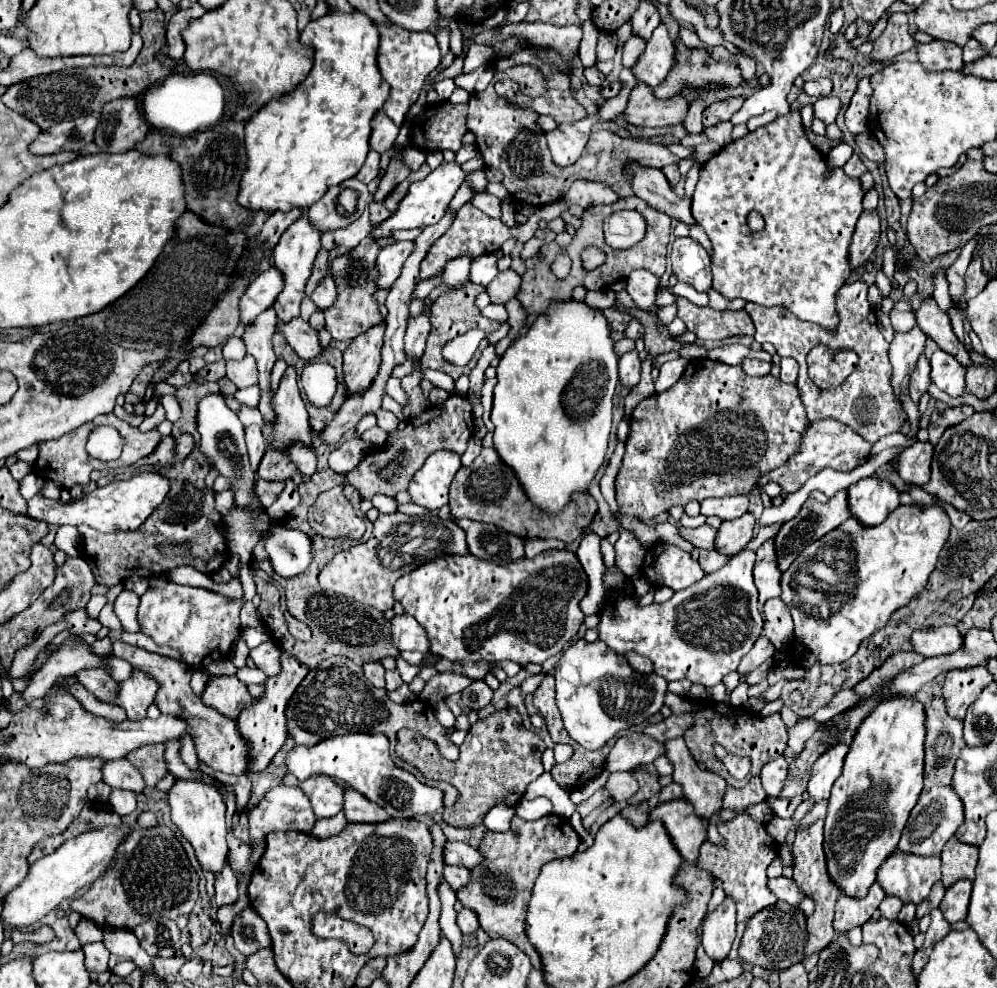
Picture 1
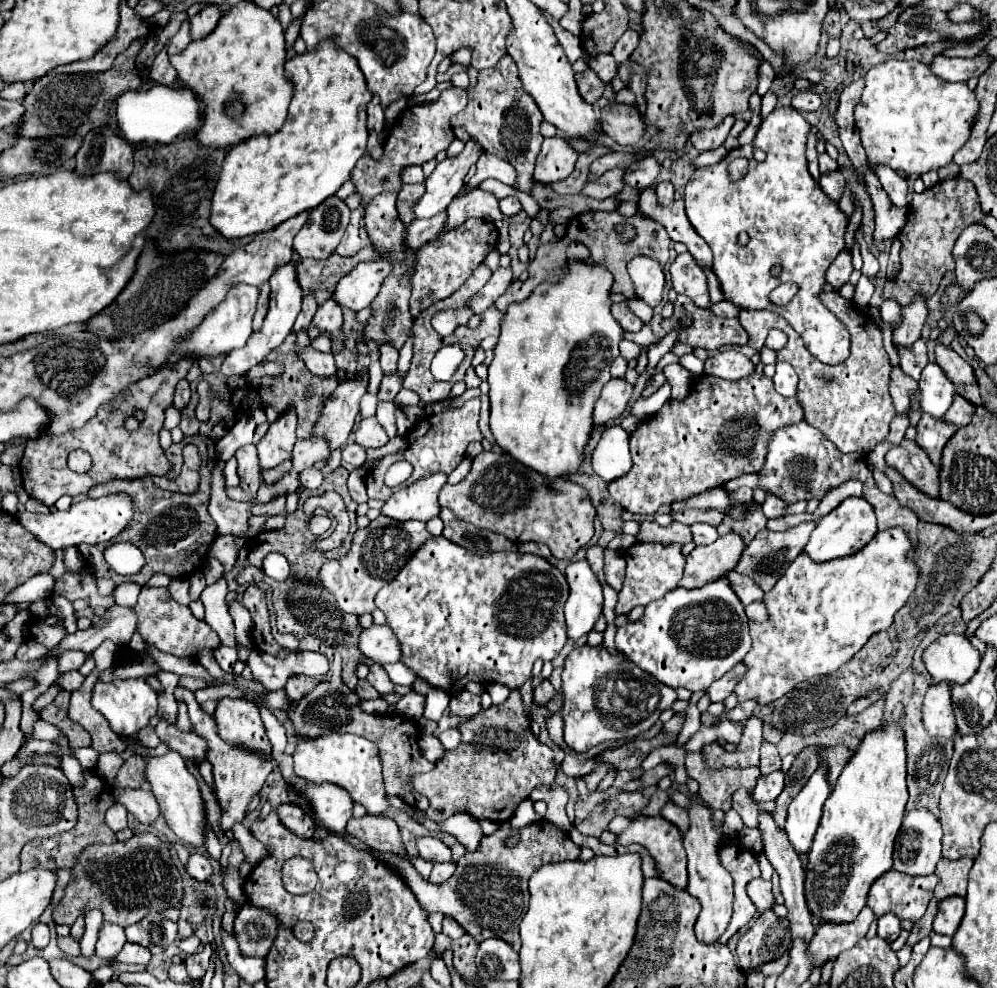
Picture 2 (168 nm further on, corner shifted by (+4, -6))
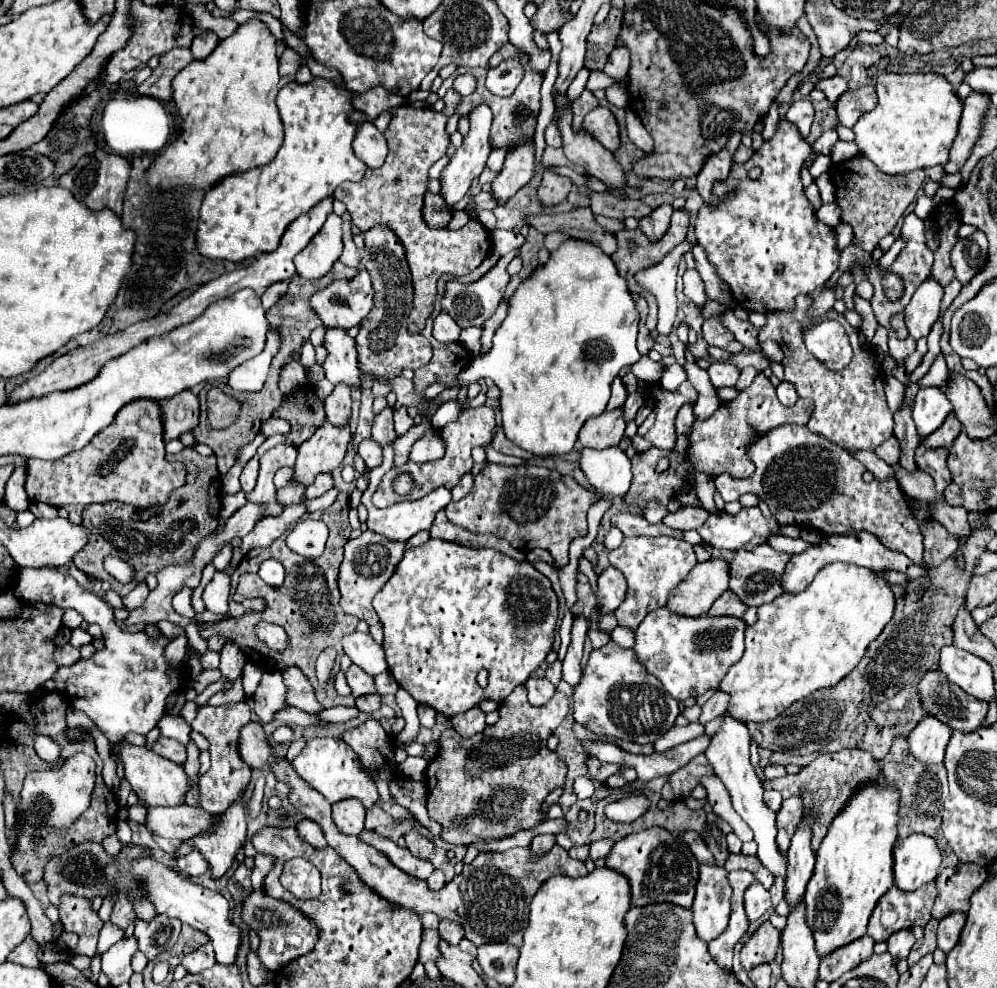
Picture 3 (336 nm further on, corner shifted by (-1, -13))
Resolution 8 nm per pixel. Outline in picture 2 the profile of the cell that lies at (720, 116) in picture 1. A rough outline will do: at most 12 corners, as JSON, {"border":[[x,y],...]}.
{"border":[[729,116],[713,130],[699,130],[691,138],[697,152],[723,146],[735,118]]}

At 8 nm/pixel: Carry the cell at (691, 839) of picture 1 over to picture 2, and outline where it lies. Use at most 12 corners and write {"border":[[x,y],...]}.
{"border":[[663,816],[633,820],[617,844],[641,844],[659,878],[687,888],[683,836]]}

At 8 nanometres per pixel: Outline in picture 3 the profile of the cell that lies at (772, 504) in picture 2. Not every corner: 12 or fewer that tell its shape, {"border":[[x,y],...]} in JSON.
{"border":[[758,507],[710,515],[698,533],[712,547],[742,549],[778,533]]}

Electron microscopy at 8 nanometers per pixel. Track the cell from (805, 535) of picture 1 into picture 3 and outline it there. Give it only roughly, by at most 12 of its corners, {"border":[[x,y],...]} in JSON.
{"border":[[768,543],[730,561],[730,591],[748,607],[784,593],[790,553]]}

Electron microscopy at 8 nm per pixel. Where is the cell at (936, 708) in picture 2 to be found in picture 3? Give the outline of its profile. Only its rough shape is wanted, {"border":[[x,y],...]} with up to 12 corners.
{"border":[[924,715],[910,731],[910,753],[940,765],[952,729]]}

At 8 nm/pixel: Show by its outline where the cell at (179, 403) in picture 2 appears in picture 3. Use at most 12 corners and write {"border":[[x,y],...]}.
{"border":[[190,389],[162,401],[164,441],[198,425]]}

